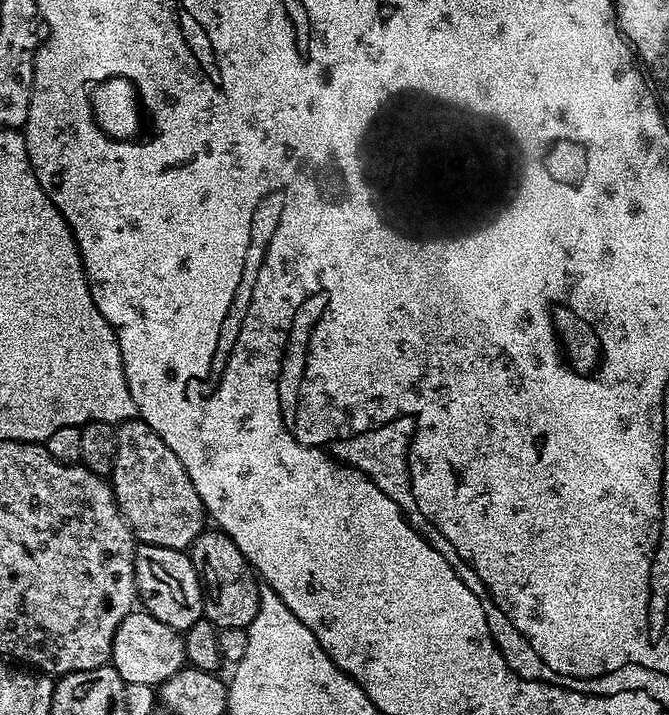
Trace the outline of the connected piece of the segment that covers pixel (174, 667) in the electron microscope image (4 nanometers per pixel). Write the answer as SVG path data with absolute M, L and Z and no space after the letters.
M133 610L129 616L122 618L114 634L110 664L118 670L125 684L142 682L158 686L185 667L185 637L177 629L166 626L166 622L158 622L158 618L149 612Z

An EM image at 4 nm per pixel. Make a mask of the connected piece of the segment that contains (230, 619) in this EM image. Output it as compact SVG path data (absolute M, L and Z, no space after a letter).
M205 530L193 542L190 555L192 565L200 576L200 586L204 589L203 619L210 621L217 629L247 628L250 622L254 622L260 605L262 584L232 539L219 530Z

